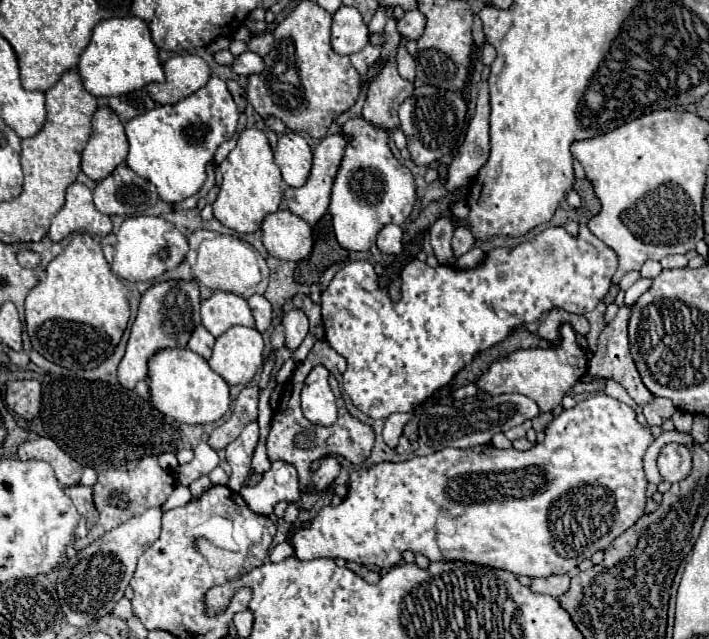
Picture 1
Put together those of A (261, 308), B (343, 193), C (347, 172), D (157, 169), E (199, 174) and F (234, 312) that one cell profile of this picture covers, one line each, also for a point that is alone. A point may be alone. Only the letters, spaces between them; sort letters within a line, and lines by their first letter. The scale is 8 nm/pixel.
A
B C
D E
F

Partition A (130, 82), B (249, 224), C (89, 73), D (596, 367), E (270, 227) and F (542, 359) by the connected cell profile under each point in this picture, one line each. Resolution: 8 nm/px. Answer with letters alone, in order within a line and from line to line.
A C
B
D
E
F

